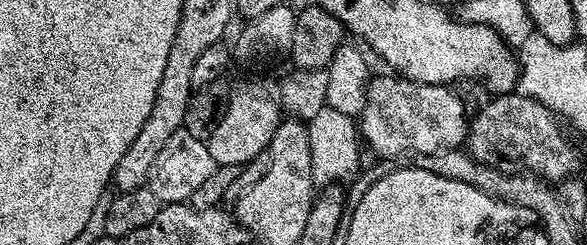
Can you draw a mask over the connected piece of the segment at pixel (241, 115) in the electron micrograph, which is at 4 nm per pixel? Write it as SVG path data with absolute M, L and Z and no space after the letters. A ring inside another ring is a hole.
M240 84L232 88L226 106L226 114L222 114L222 122L218 122L218 130L208 141L210 158L216 165L245 166L251 163L258 154L268 150L268 143L274 138L274 130L282 119L282 105L277 93L268 84Z

